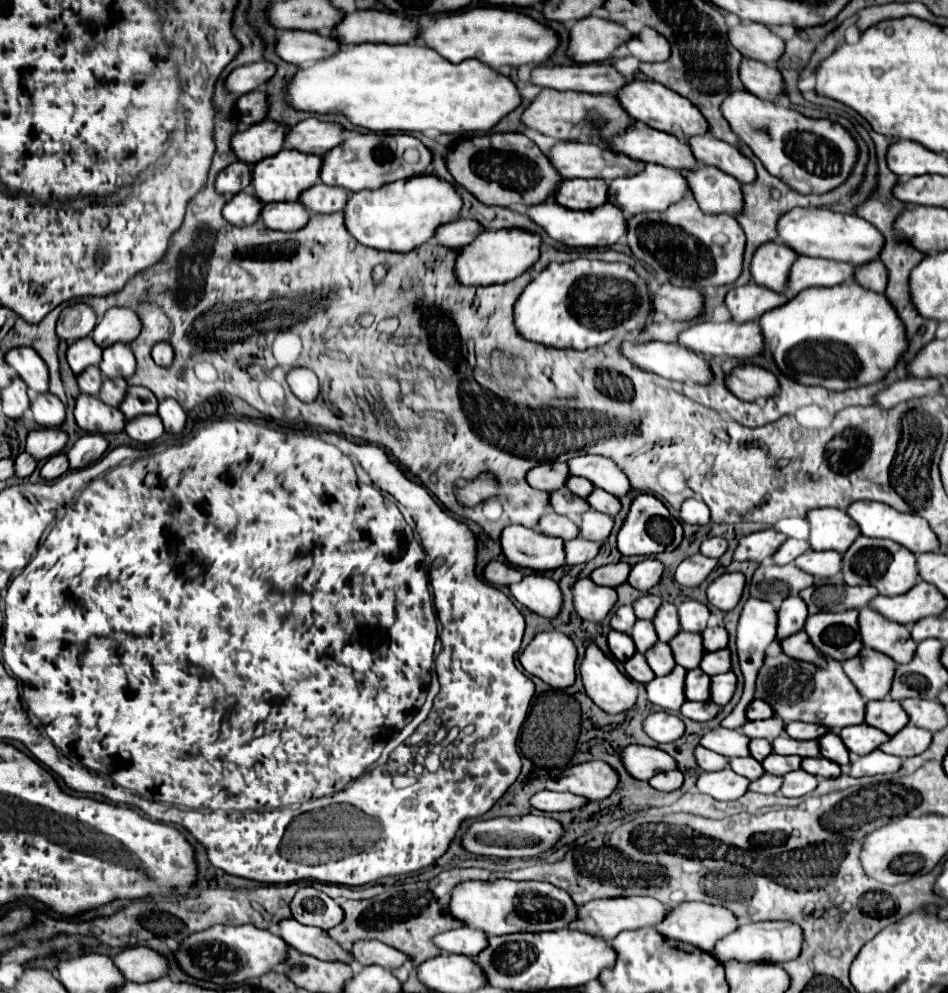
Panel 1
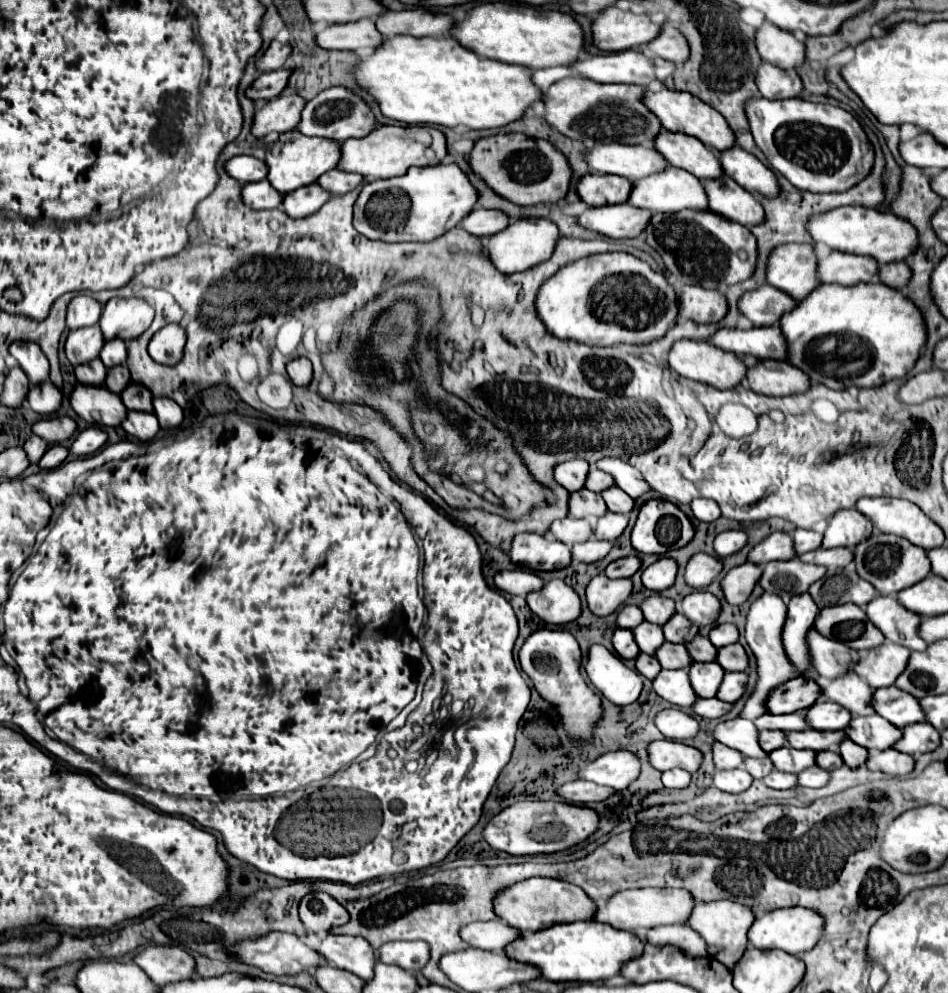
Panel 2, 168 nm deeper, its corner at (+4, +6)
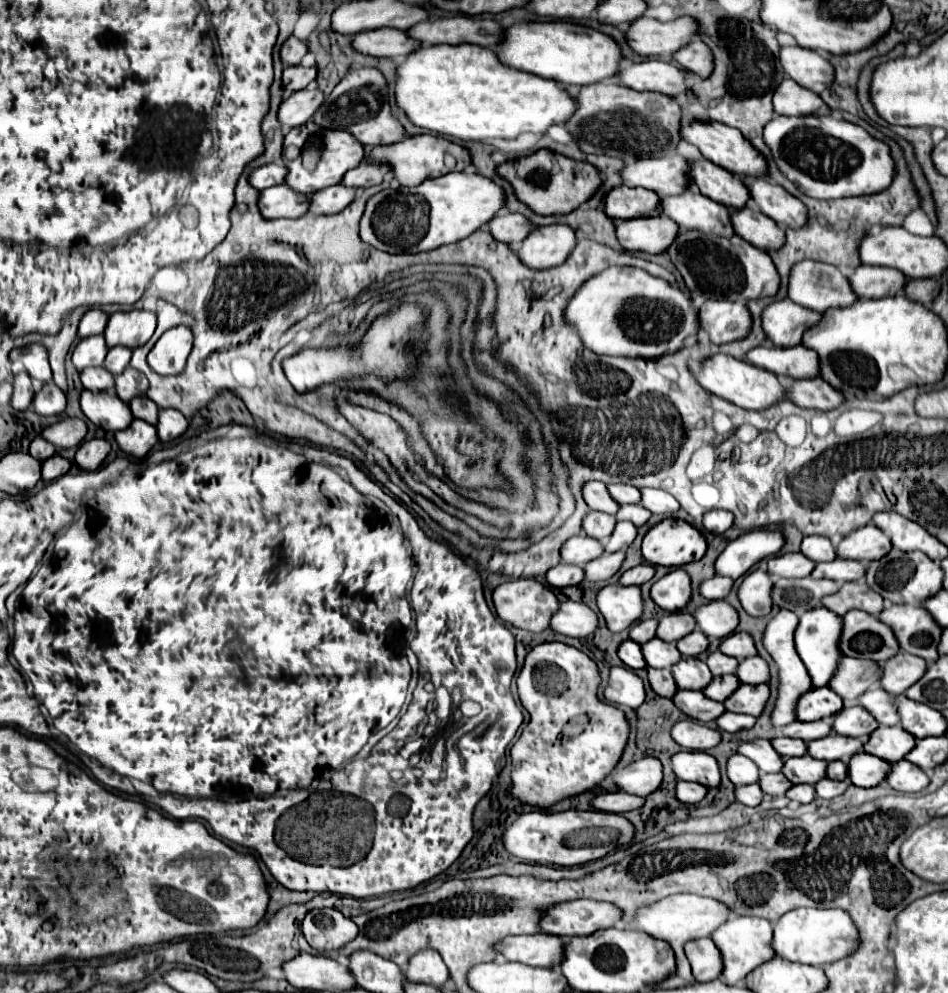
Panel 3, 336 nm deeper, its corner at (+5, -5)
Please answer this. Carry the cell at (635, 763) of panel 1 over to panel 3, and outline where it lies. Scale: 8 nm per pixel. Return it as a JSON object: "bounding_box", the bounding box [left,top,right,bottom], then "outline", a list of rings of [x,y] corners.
{"bounding_box":[671,751,719,787],"outline":[[[681,751],[671,757],[673,773],[679,781],[695,781],[705,787],[719,785],[719,765],[715,757],[703,751]]]}

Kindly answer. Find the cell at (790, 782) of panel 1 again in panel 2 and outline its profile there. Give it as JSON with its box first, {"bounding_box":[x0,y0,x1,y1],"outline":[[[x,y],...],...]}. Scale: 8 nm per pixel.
{"bounding_box":[798,766,830,788],"outline":[[[810,766],[808,770],[798,774],[798,784],[808,788],[822,788],[828,784],[828,780],[830,780],[830,772],[820,770],[818,766]]]}

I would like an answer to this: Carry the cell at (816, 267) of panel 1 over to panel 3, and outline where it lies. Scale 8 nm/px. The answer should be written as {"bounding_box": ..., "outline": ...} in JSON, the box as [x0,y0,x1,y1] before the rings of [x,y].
{"bounding_box":[847,265,903,299],"outline":[[[859,265],[847,279],[851,283],[853,293],[861,299],[899,295],[899,289],[903,289],[903,275],[897,273],[897,269],[887,269],[887,267]]]}

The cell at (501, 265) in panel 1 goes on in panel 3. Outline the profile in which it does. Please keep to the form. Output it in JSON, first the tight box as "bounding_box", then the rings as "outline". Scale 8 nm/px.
{"bounding_box":[517,225,575,269],"outline":[[[567,225],[535,227],[517,251],[519,261],[529,269],[551,269],[561,265],[575,245],[575,233]]]}

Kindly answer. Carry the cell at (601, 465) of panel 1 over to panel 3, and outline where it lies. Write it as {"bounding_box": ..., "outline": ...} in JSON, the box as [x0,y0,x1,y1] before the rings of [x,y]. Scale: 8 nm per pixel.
{"bounding_box":[639,487,679,515],"outline":[[[645,487],[639,491],[641,491],[639,505],[643,505],[653,515],[671,515],[679,509],[679,503],[669,493],[665,493],[661,489],[647,489]]]}

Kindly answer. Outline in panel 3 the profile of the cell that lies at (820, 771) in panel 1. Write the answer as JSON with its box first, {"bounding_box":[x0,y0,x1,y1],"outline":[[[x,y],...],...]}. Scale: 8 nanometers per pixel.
{"bounding_box":[827,761,847,781],"outline":[[[831,761],[827,765],[827,777],[837,779],[837,781],[845,781],[847,779],[847,765],[841,761]]]}

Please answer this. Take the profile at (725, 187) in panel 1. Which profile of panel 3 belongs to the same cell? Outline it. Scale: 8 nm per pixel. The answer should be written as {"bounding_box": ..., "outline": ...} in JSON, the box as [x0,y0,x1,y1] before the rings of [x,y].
{"bounding_box":[729,207,783,251],"outline":[[[743,207],[739,211],[729,209],[729,217],[733,231],[751,245],[763,251],[773,249],[775,245],[783,245],[783,229],[755,207]]]}

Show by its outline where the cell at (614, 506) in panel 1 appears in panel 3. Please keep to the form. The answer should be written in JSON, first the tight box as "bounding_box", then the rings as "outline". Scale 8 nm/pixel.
{"bounding_box":[615,505,651,527],"outline":[[[621,505],[615,513],[617,521],[631,521],[635,527],[641,527],[649,517],[651,513],[647,513],[647,509],[643,509],[641,505]]]}

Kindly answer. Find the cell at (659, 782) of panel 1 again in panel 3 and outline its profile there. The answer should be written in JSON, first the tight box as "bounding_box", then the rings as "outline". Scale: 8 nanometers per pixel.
{"bounding_box":[675,781,707,803],"outline":[[[677,781],[675,795],[681,803],[699,803],[707,793],[707,787],[699,783],[687,783],[687,781]]]}

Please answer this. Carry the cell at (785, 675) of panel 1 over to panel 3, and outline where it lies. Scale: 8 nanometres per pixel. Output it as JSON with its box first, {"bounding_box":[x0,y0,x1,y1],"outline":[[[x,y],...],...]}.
{"bounding_box":[857,687,899,725],"outline":[[[875,687],[865,691],[857,699],[857,703],[867,709],[879,725],[899,725],[899,715],[895,713],[895,709],[891,709],[891,695],[883,693],[883,689]]]}

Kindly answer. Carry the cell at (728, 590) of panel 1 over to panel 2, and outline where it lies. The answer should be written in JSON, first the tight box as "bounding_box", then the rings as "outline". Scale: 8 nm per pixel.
{"bounding_box":[722,562,762,604],"outline":[[[746,562],[738,568],[732,568],[724,580],[722,580],[722,590],[724,596],[730,604],[742,604],[750,598],[756,582],[760,580],[762,568],[754,562]]]}

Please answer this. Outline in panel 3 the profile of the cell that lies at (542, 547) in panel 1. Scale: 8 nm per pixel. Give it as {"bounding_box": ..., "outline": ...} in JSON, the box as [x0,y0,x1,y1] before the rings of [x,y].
{"bounding_box":[545,563,583,587],"outline":[[[559,563],[555,567],[551,567],[545,573],[545,579],[551,587],[569,587],[569,585],[577,585],[583,579],[583,569],[577,565],[567,565],[567,563]]]}

